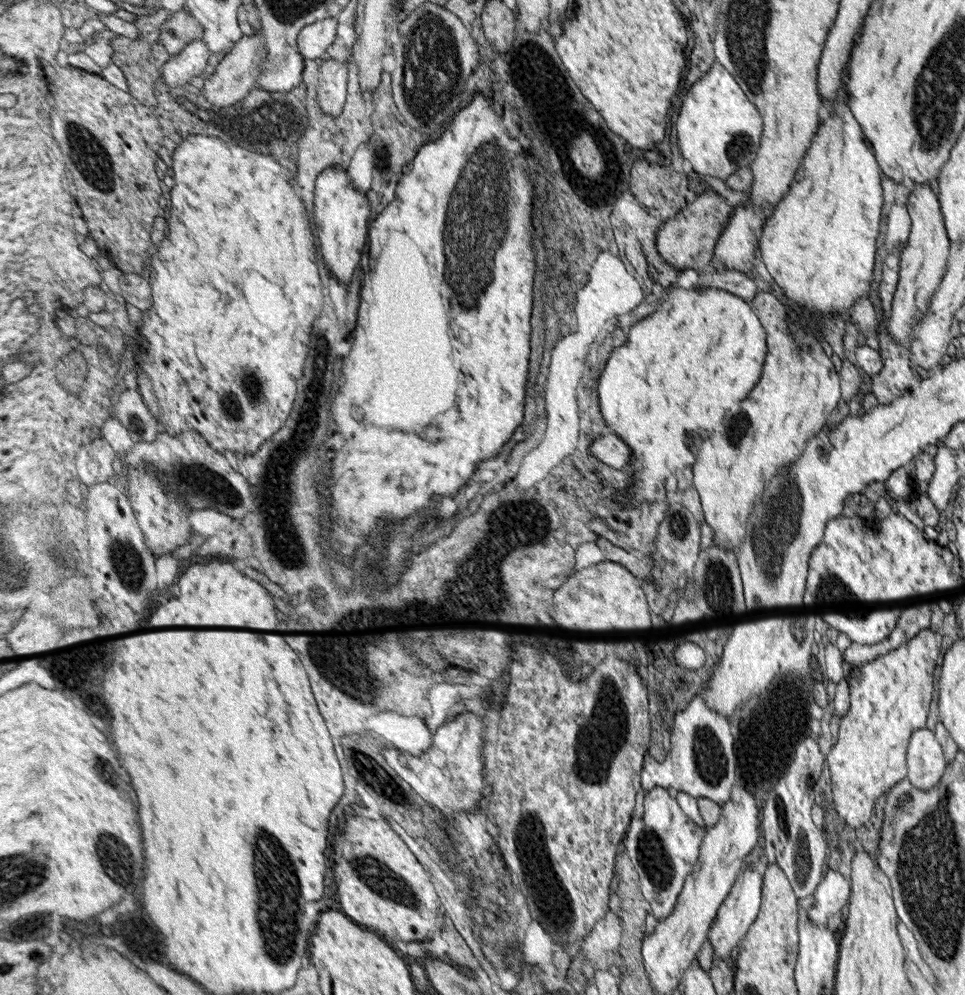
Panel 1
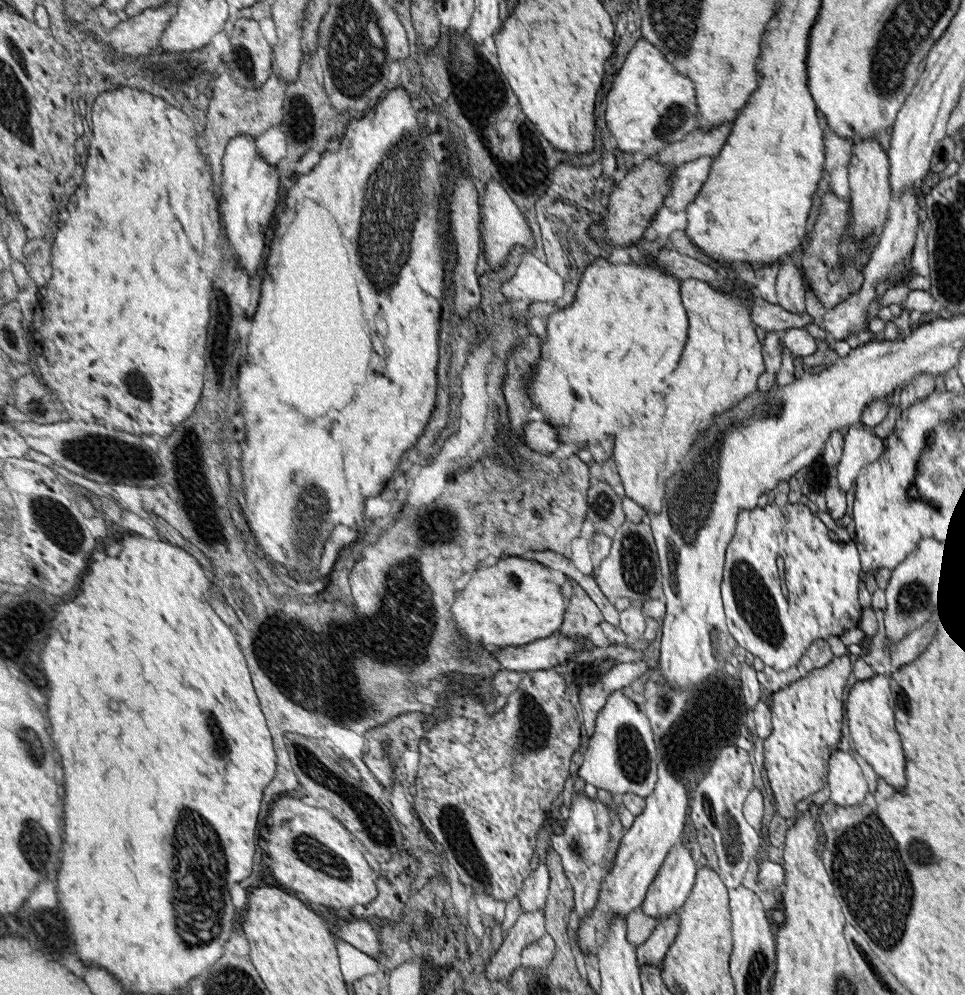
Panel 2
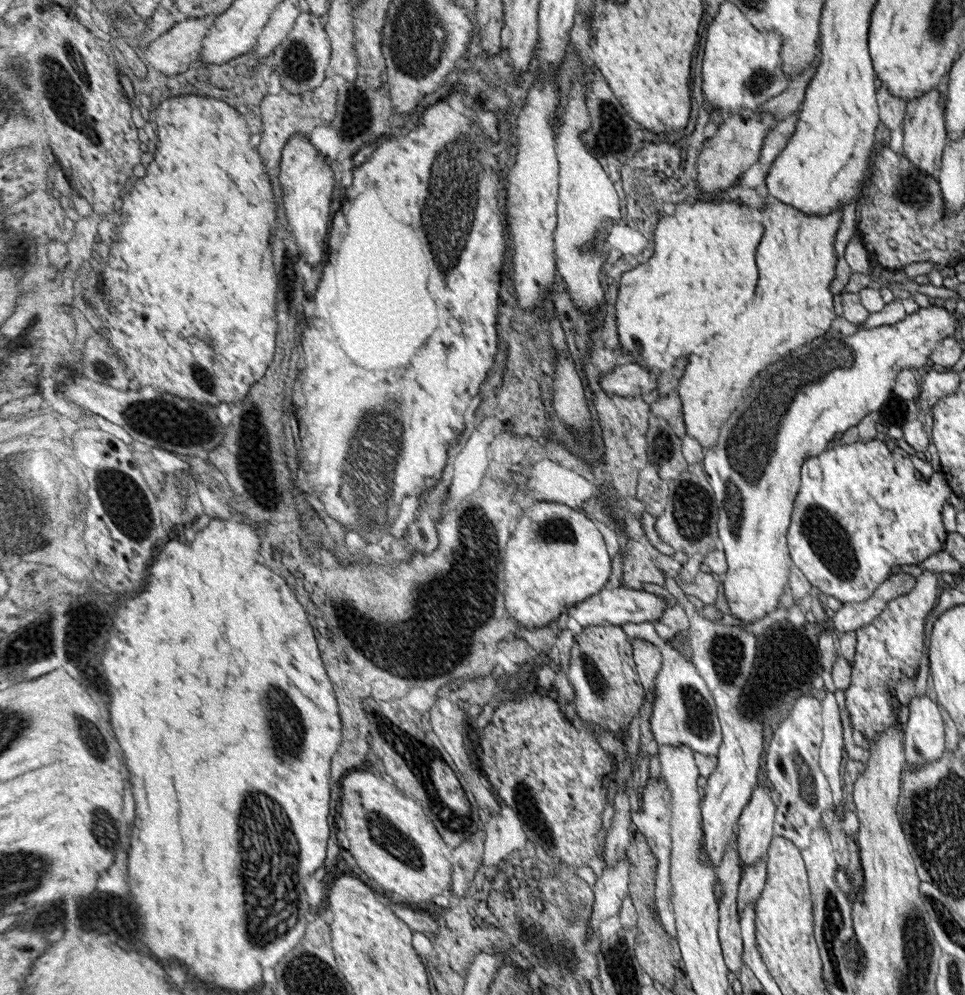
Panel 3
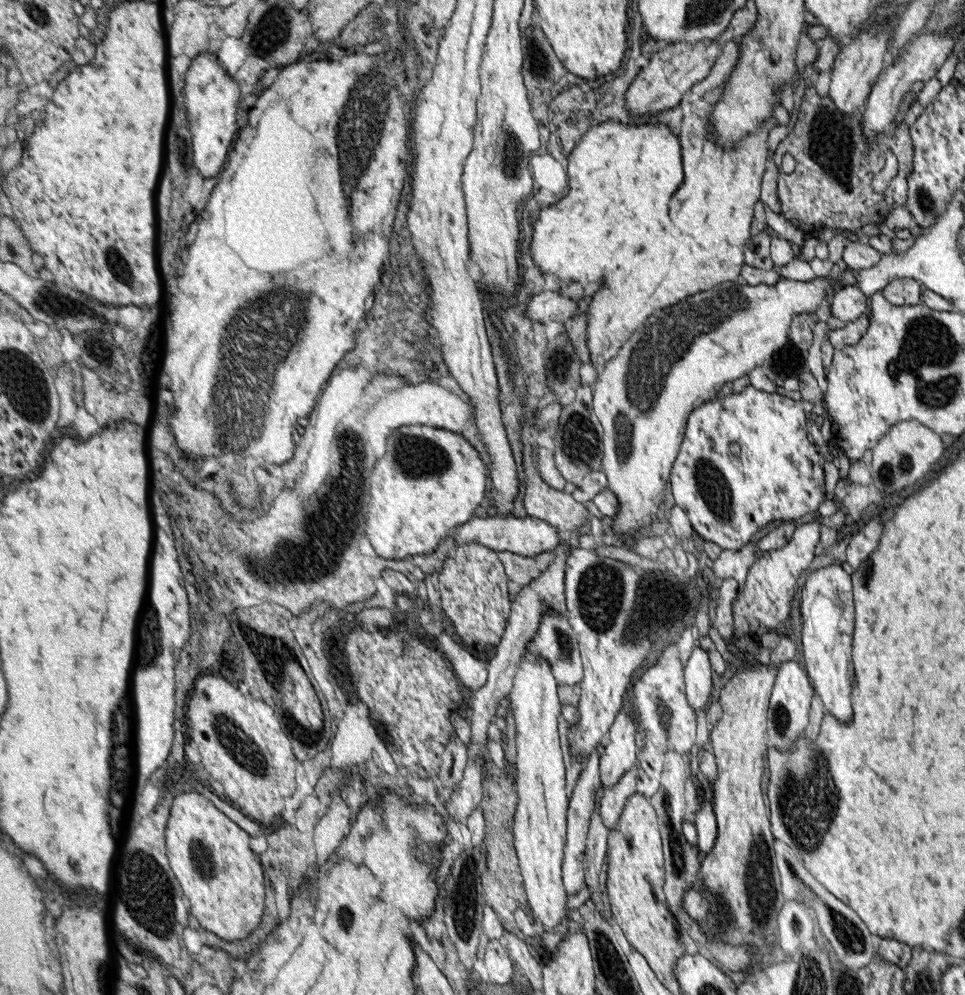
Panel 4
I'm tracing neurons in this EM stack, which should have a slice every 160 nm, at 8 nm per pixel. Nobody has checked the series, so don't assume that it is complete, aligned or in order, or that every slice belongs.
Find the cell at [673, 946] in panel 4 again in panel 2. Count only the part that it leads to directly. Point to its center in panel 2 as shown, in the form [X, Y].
[695, 971]

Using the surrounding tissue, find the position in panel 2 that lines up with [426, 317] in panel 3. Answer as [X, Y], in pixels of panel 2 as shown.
[349, 351]

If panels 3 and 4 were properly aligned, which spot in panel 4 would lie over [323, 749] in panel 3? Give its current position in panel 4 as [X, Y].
[185, 655]

